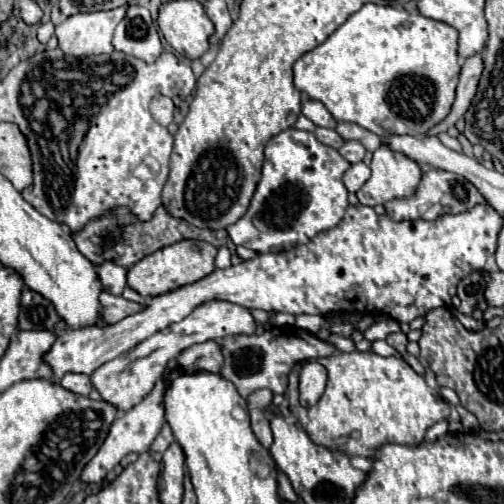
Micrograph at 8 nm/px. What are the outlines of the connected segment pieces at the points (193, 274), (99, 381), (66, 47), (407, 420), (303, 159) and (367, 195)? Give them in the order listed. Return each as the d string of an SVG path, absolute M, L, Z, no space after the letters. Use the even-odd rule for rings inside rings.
M180 241L174 245L168 245L164 249L158 249L156 253L144 257L136 265L128 269L128 287L138 291L142 297L158 297L164 293L170 293L174 289L180 289L184 285L196 283L202 277L210 275L214 271L214 259L218 249L204 241Z
M208 301L196 307L182 321L172 323L166 329L158 331L156 335L148 337L146 341L138 343L130 353L124 353L122 357L116 357L104 363L102 367L98 367L90 375L90 381L106 403L114 405L118 411L130 411L154 389L156 381L164 373L164 367L170 361L174 361L186 347L194 343L204 343L208 339L224 339L238 333L254 333L254 329L256 329L256 323L250 309L236 303L228 303L228 301Z
M116 7L112 11L80 13L64 19L56 27L58 47L66 55L104 55L112 53L112 35L120 19L124 19L126 7Z
M352 351L322 357L318 361L328 369L326 391L316 405L298 407L296 411L298 423L316 445L340 449L346 455L372 457L384 443L422 443L428 427L446 421L450 415L446 399L436 389L430 389L424 377L420 377L402 357L380 357L372 351ZM340 435L350 437L346 447L336 447L332 443Z
M286 129L266 145L266 159L256 193L246 215L226 231L234 245L244 245L256 253L284 251L308 243L314 233L334 229L348 207L348 189L342 183L350 163L332 147L322 145L314 133Z
M386 143L374 151L370 169L372 177L356 193L360 203L368 207L384 205L392 199L412 197L418 191L424 173L414 159L390 149Z

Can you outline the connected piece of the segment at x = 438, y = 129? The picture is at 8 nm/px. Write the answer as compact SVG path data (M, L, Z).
M474 55L474 57L468 57L468 59L462 61L460 79L458 79L458 87L456 87L456 101L454 101L454 105L452 105L452 111L448 113L446 119L442 119L440 123L436 123L436 125L426 133L426 137L448 131L448 127L452 127L458 119L464 117L464 113L468 111L470 101L472 101L472 97L474 97L474 93L476 93L476 87L478 87L482 69L484 69L484 63L482 63L482 57L480 57L480 55Z

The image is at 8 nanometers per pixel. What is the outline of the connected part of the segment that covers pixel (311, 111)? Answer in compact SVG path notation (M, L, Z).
M308 99L304 105L302 105L302 113L318 127L328 127L328 129L334 129L336 127L336 121L332 119L332 115L326 111L326 107L320 103L320 101L312 101Z

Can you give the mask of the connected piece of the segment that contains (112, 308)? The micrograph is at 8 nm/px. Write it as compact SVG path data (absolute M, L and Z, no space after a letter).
M102 293L100 301L104 307L102 315L104 315L106 323L118 323L128 315L136 315L136 313L146 309L146 305L142 305L142 303L134 303L134 301L128 301L124 297L116 297L110 293Z

